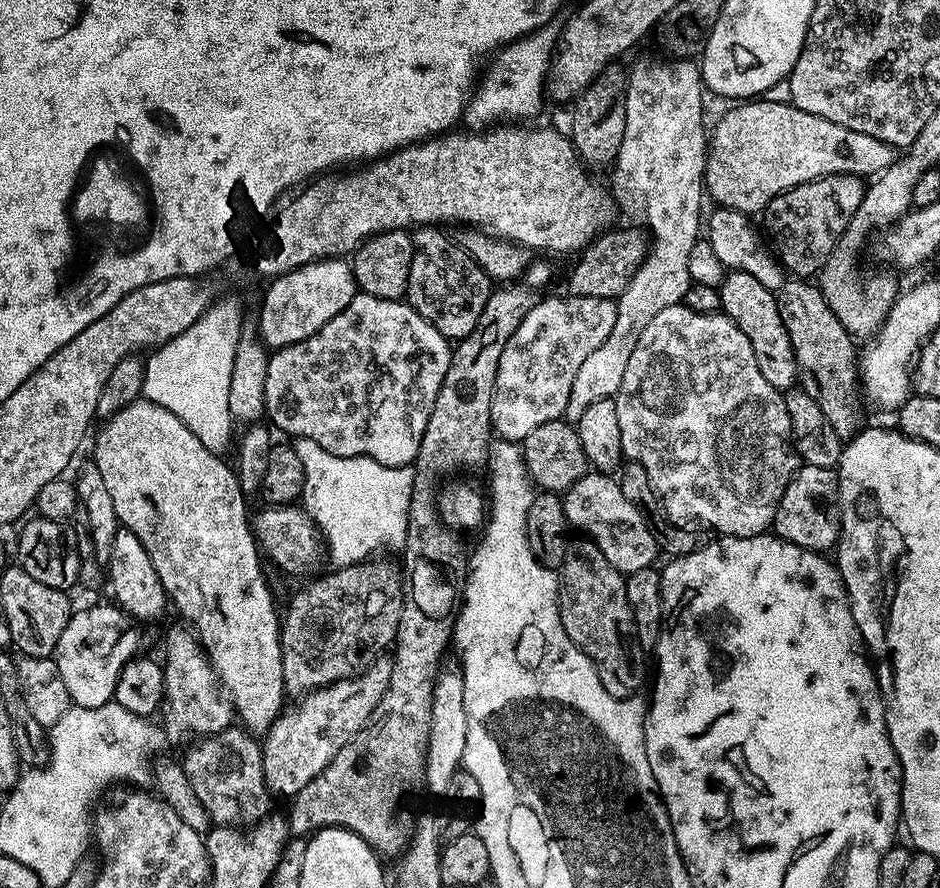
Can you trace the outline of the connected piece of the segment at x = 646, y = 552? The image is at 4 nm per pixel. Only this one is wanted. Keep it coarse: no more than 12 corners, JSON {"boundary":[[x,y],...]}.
{"boundary":[[611,475],[562,499],[569,525],[621,574],[657,563],[656,535]]}

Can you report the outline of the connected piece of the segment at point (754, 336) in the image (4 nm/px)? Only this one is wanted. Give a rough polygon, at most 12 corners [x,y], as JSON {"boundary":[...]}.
{"boundary":[[729,271],[724,315],[750,338],[762,378],[797,383],[794,350],[773,289]]}

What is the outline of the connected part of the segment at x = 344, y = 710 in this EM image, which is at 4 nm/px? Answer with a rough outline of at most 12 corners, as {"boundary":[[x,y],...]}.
{"boundary":[[387,655],[285,707],[262,736],[264,782],[291,798],[368,724]]}

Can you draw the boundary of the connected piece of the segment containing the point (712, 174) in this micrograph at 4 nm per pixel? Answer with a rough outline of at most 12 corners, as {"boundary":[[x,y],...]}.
{"boundary":[[791,102],[737,103],[704,186],[760,214],[799,184],[872,178],[892,145]]}

